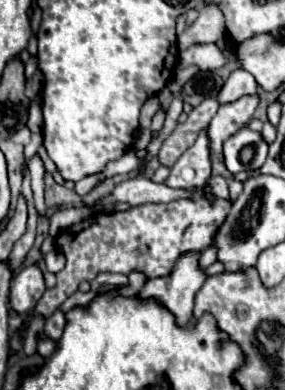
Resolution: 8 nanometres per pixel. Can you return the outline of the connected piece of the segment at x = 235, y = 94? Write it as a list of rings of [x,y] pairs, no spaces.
[[[236,68],[228,80],[224,82],[220,94],[218,94],[218,102],[226,104],[226,102],[234,102],[244,94],[256,94],[260,90],[260,86],[256,86],[256,80],[252,78],[252,74],[248,74],[248,70],[244,68]]]

